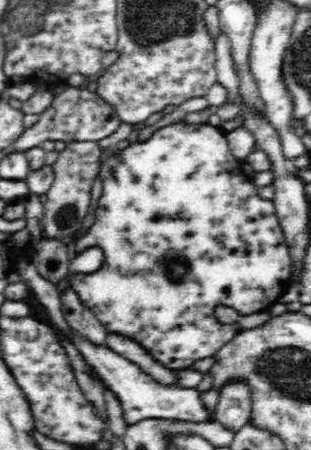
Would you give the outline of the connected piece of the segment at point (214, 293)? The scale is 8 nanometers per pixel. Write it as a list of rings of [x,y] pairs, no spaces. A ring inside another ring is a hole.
[[[177,122],[165,128],[159,128],[157,132],[153,132],[153,136],[147,142],[137,140],[127,144],[125,148],[110,155],[106,161],[101,163],[98,176],[102,181],[102,195],[95,209],[94,223],[80,239],[73,239],[72,243],[77,255],[87,248],[97,246],[104,252],[104,262],[99,270],[91,271],[89,274],[80,271],[69,273],[67,279],[70,281],[70,288],[77,293],[83,304],[93,311],[94,316],[98,318],[108,333],[133,338],[135,342],[141,344],[141,348],[143,346],[147,348],[146,352],[153,357],[153,360],[171,370],[190,368],[197,360],[214,356],[230,339],[243,330],[239,323],[224,324],[217,320],[215,308],[219,304],[229,306],[239,314],[249,316],[254,312],[267,311],[281,295],[286,293],[291,284],[292,254],[284,238],[283,226],[280,226],[280,219],[276,214],[275,203],[257,194],[258,188],[251,184],[249,178],[243,176],[242,164],[243,161],[231,152],[227,137],[223,136],[221,130],[217,130],[215,125],[201,124],[199,130],[195,130],[195,126]]]

